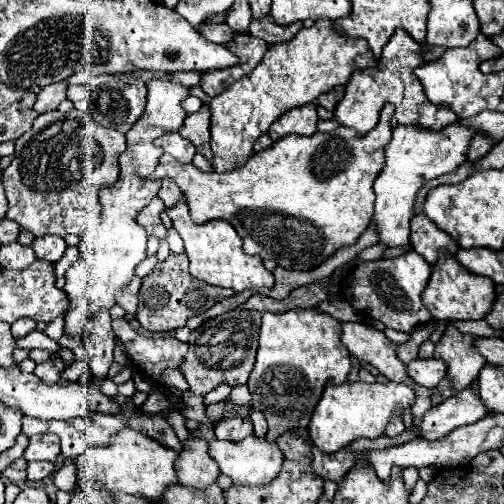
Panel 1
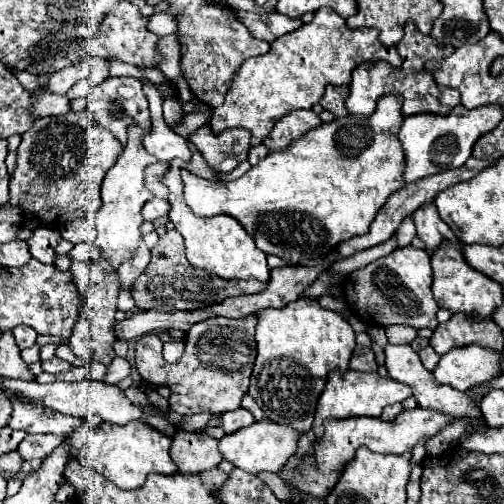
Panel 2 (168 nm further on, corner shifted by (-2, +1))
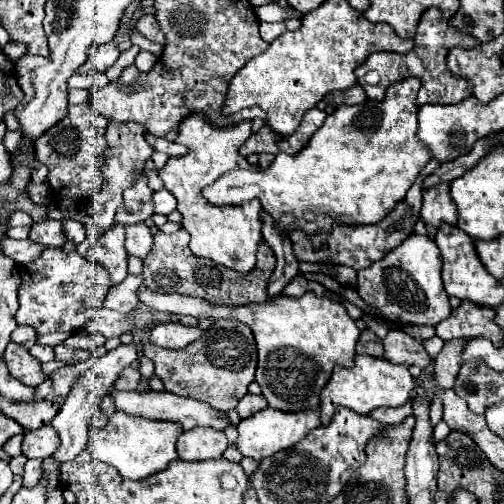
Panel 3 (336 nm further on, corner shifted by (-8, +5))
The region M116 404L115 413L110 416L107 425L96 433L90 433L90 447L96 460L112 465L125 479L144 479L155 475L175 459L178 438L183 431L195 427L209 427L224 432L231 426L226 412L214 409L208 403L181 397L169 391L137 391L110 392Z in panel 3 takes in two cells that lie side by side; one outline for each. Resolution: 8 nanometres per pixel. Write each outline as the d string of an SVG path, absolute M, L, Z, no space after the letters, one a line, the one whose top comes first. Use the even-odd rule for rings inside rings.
M113 391L110 392L113 396L113 401L116 404L116 409L124 411L130 416L145 417L146 419L164 420L177 422L182 425L183 431L189 431L195 427L209 427L217 431L224 432L228 426L231 426L226 412L214 409L208 403L191 399L189 397L181 397L170 393L169 391L152 391L149 393L137 393L137 391Z
M115 411L107 425L96 433L90 433L90 447L96 460L112 465L125 479L144 479L155 475L175 459L178 438L183 433L180 423L130 416L124 411Z

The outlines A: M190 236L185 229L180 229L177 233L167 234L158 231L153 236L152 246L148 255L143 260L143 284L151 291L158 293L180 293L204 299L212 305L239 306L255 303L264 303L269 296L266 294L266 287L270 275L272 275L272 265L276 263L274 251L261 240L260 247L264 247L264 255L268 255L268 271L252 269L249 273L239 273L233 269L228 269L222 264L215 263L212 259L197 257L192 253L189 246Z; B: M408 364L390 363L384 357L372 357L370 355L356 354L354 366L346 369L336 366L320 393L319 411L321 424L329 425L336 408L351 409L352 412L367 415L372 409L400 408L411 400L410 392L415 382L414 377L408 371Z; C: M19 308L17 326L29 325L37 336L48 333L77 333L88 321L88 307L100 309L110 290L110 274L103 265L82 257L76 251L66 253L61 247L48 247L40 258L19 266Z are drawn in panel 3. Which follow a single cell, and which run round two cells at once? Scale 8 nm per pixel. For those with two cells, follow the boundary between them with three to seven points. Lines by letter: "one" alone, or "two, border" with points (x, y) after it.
A: one
B: one
C: one

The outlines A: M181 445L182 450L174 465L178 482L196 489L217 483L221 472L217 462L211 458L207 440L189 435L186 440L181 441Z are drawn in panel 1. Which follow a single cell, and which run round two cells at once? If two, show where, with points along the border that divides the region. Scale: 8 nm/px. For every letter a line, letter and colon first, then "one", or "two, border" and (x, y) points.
A: one

